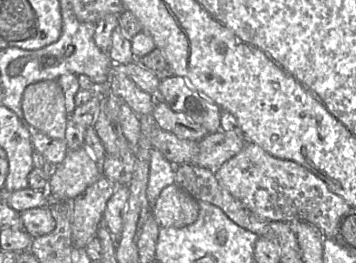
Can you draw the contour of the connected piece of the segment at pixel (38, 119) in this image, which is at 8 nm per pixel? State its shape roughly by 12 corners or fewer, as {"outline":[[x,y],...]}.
{"outline":[[57,80],[28,85],[26,121],[65,140],[70,119]]}

